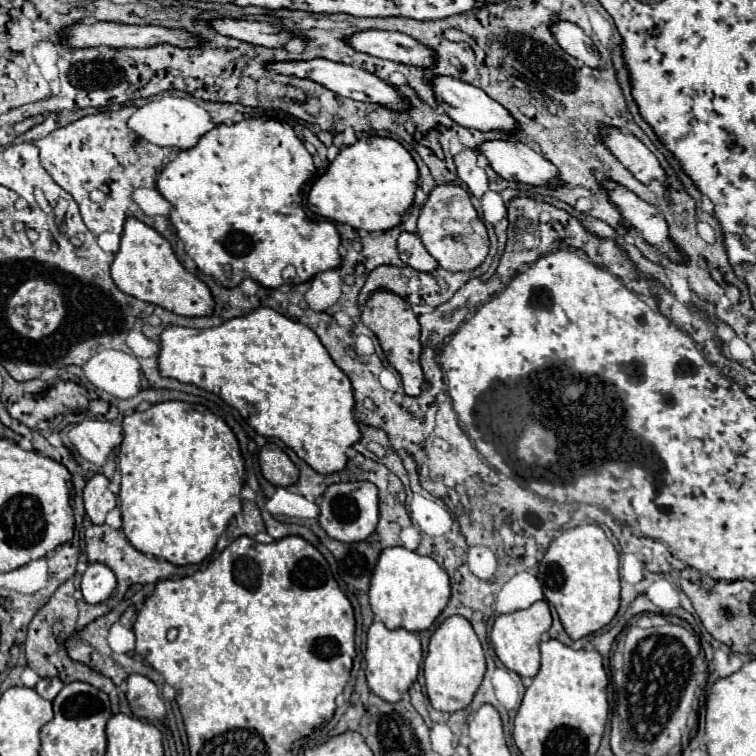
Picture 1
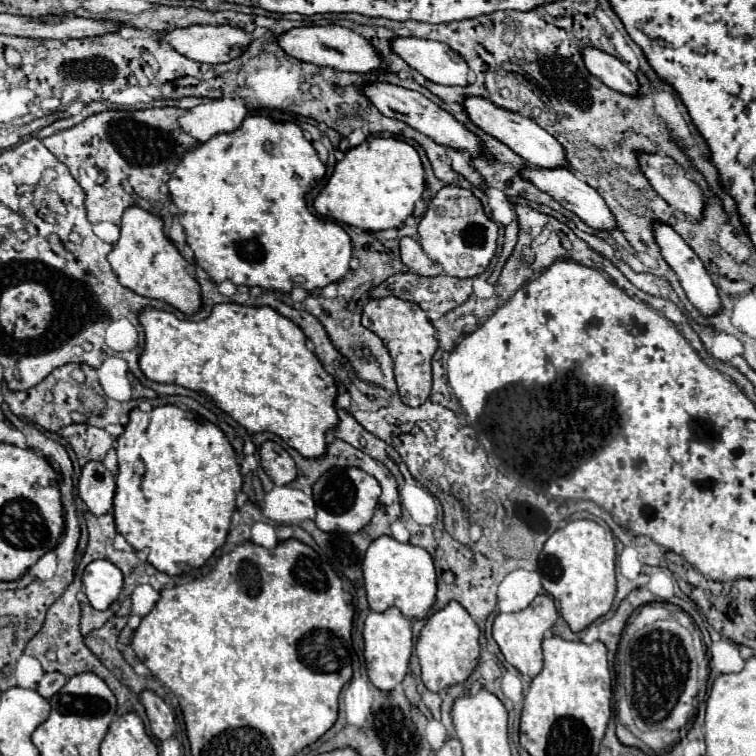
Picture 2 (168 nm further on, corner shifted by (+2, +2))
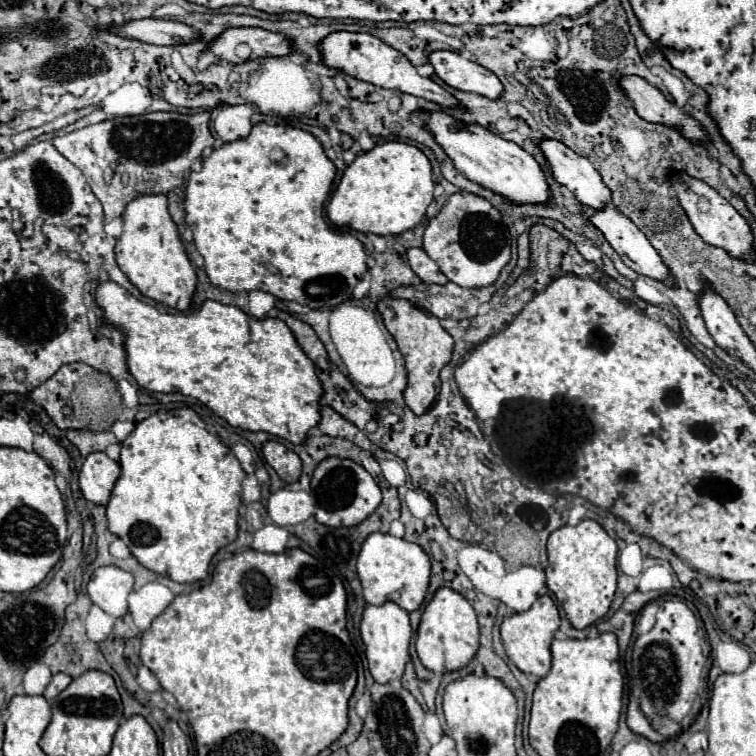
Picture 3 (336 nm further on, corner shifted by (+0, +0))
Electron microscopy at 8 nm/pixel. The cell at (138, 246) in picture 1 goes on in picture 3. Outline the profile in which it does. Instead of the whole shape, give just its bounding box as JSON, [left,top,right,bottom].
[115,195,197,311]

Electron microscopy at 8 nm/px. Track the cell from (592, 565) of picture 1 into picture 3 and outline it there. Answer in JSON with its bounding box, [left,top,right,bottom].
[547,519,617,629]

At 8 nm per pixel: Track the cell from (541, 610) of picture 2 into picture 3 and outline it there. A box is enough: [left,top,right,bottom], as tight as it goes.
[501,595,561,677]

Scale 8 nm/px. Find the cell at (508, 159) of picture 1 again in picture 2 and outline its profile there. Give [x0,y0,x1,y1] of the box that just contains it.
[521,165,615,229]

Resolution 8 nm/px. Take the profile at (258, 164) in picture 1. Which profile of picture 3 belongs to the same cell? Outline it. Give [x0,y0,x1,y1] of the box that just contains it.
[185,123,367,309]

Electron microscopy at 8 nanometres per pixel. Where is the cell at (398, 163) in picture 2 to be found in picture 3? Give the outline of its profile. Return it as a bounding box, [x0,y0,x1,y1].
[327,141,433,235]

